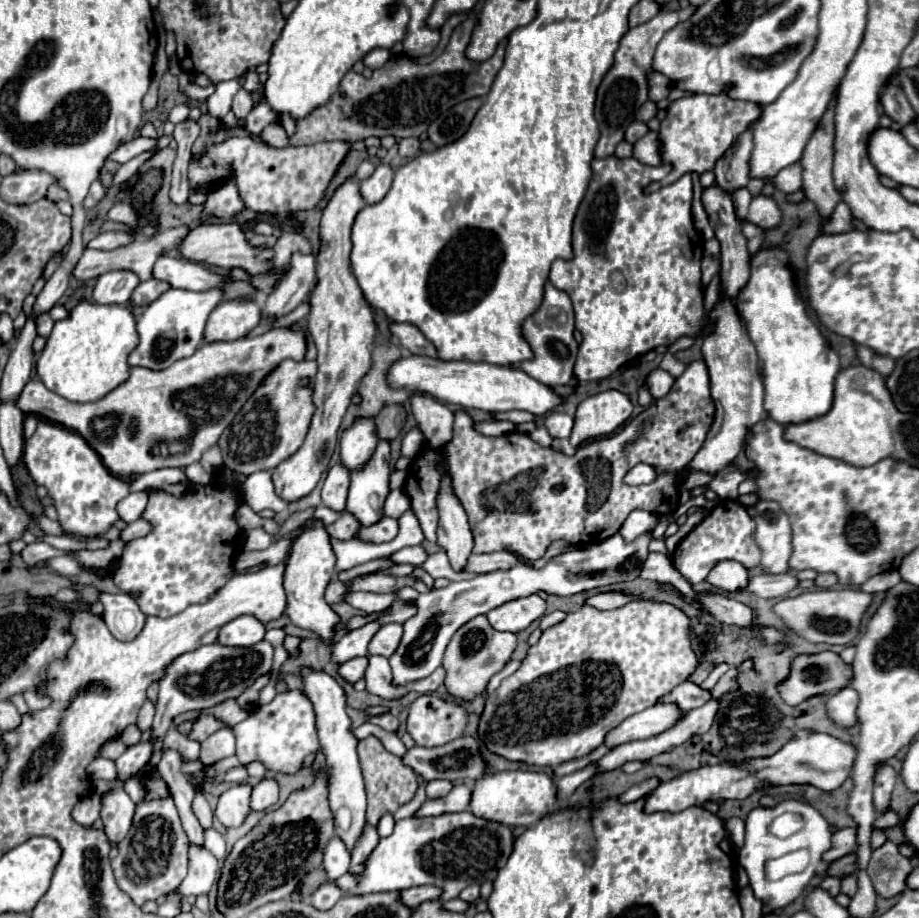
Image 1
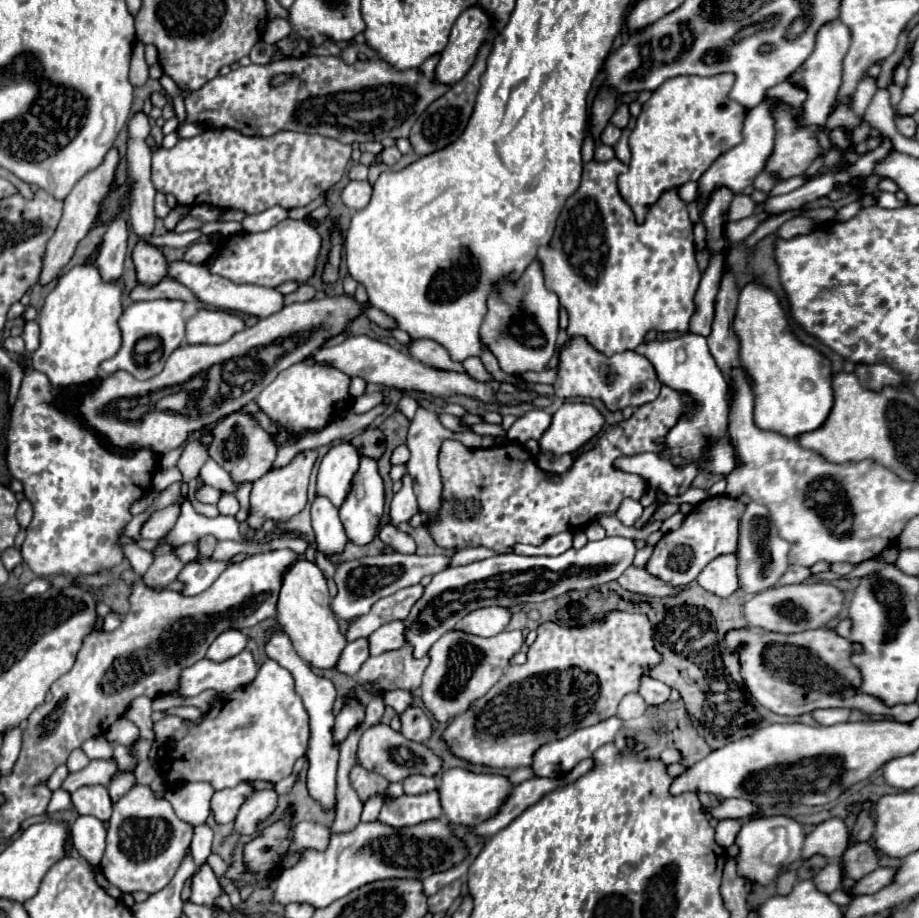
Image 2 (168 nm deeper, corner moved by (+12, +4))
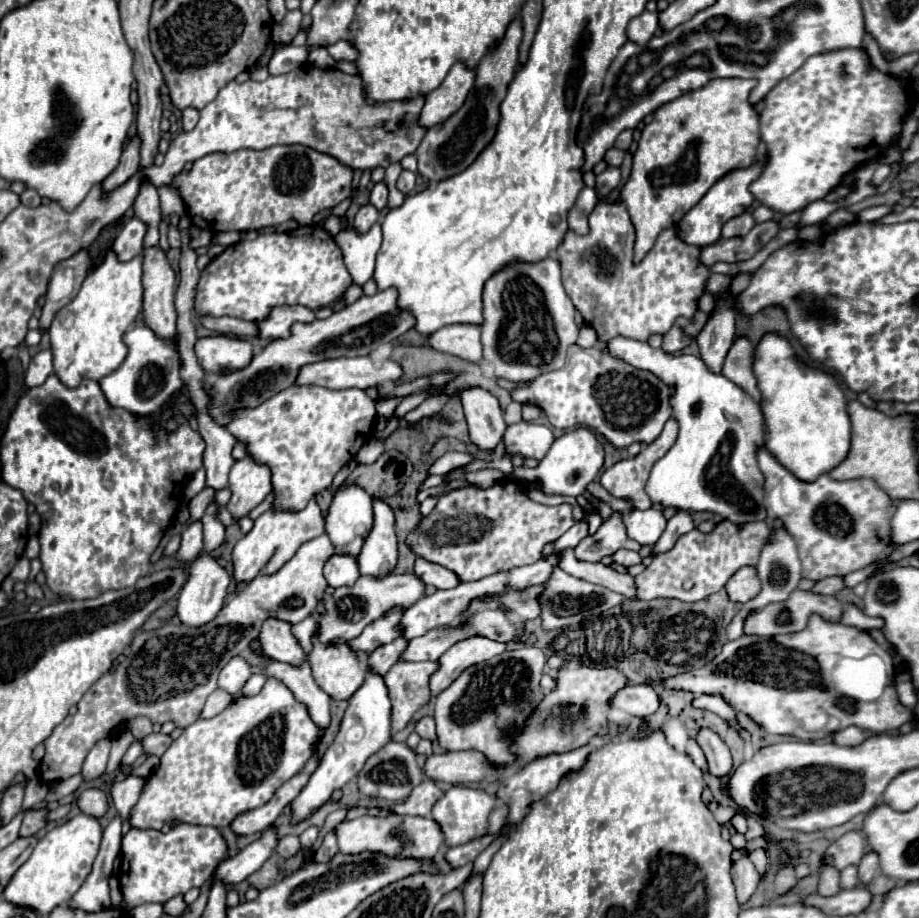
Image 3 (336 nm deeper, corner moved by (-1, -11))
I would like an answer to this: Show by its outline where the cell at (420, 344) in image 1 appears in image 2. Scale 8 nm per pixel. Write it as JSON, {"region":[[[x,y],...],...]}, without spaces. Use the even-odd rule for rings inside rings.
{"region":[[[412,339],[408,343],[408,351],[414,359],[436,367],[436,369],[452,369],[452,371],[464,371],[462,363],[456,363],[450,359],[450,355],[446,353],[446,349],[442,345],[438,345],[432,339]]]}

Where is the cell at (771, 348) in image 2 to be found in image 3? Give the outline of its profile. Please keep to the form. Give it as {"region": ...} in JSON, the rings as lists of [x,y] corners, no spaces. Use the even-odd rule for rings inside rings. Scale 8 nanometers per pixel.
{"region":[[[765,334],[759,342],[753,372],[767,420],[765,446],[769,454],[803,482],[815,482],[839,466],[851,448],[851,424],[843,390],[835,378],[823,372],[803,372],[793,356],[791,344],[777,334]]]}

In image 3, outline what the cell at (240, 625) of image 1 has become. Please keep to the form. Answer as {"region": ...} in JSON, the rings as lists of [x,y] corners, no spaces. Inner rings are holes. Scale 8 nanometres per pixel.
{"region":[[[235,656],[221,670],[221,674],[219,674],[219,688],[225,690],[225,692],[229,692],[231,696],[237,696],[241,692],[241,688],[245,686],[245,682],[249,680],[249,676],[251,676],[249,664],[243,658]]]}

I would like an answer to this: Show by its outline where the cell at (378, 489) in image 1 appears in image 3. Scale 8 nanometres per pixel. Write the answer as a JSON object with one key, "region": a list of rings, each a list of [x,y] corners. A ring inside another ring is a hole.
{"region":[[[373,500],[375,522],[357,558],[361,576],[387,576],[397,564],[397,536],[393,510],[383,500]]]}

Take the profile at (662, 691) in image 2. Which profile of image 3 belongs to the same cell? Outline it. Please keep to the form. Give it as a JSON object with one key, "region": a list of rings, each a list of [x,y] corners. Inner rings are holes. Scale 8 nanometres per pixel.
{"region":[[[633,684],[633,686],[621,688],[609,700],[609,704],[611,704],[611,708],[621,708],[635,716],[649,716],[659,708],[659,696],[649,686]]]}

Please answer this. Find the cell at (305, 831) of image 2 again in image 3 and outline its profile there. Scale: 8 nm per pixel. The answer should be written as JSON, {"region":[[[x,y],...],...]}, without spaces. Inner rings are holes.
{"region":[[[311,826],[311,828],[307,828],[301,836],[299,836],[299,840],[301,840],[301,846],[305,848],[305,850],[309,850],[311,846],[313,846],[313,842],[317,840],[317,836],[319,836],[319,828],[317,826]]]}

